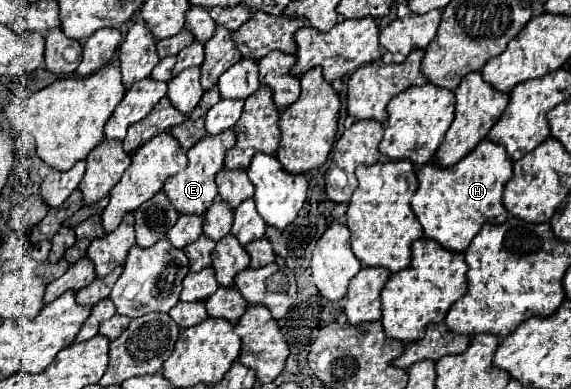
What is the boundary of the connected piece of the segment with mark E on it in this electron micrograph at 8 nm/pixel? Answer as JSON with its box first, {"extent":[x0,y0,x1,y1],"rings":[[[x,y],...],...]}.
{"extent":[164,130,236,214],"rings":[[[224,130],[216,136],[204,136],[188,150],[188,166],[182,172],[178,172],[176,176],[170,176],[164,184],[164,192],[168,194],[170,202],[174,204],[174,208],[180,214],[204,214],[210,208],[210,204],[218,196],[214,176],[216,176],[216,172],[220,172],[224,168],[224,154],[234,144],[236,144],[236,132]]]}

